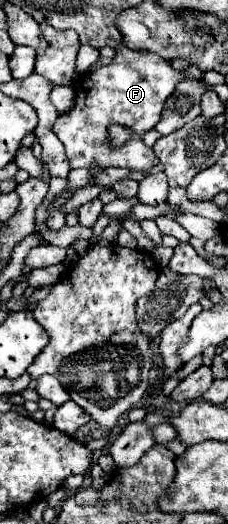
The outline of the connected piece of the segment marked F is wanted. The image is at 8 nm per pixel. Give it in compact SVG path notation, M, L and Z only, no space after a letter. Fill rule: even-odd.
M118 46L116 56L108 66L98 68L88 76L88 86L78 86L76 104L68 114L58 116L54 134L66 148L70 168L128 168L148 170L158 164L154 150L142 142L142 134L152 130L160 120L166 98L174 92L176 84L184 80L164 58L154 52L134 52L128 46ZM120 124L131 128L133 136L121 148L111 148L108 128Z

